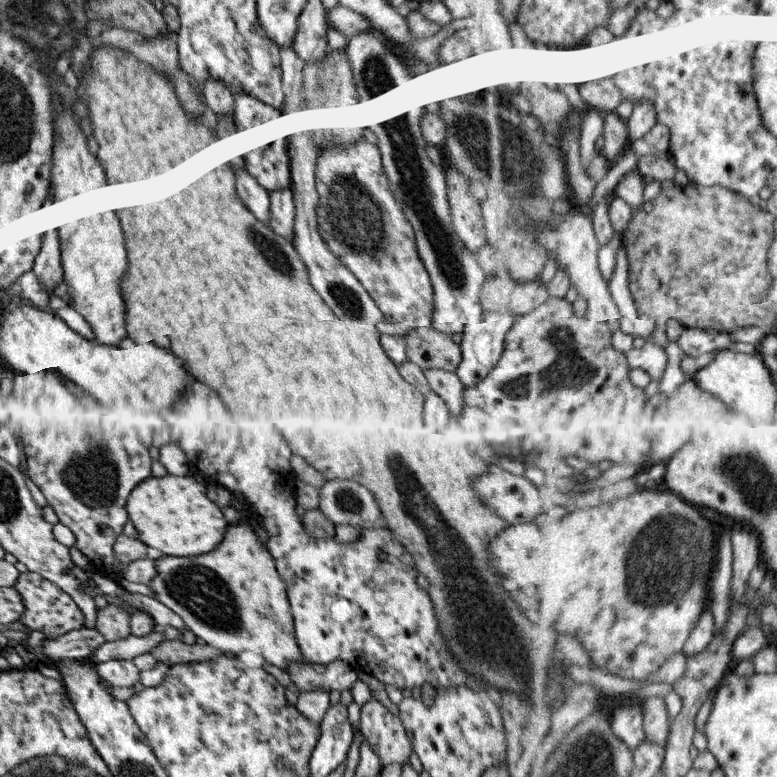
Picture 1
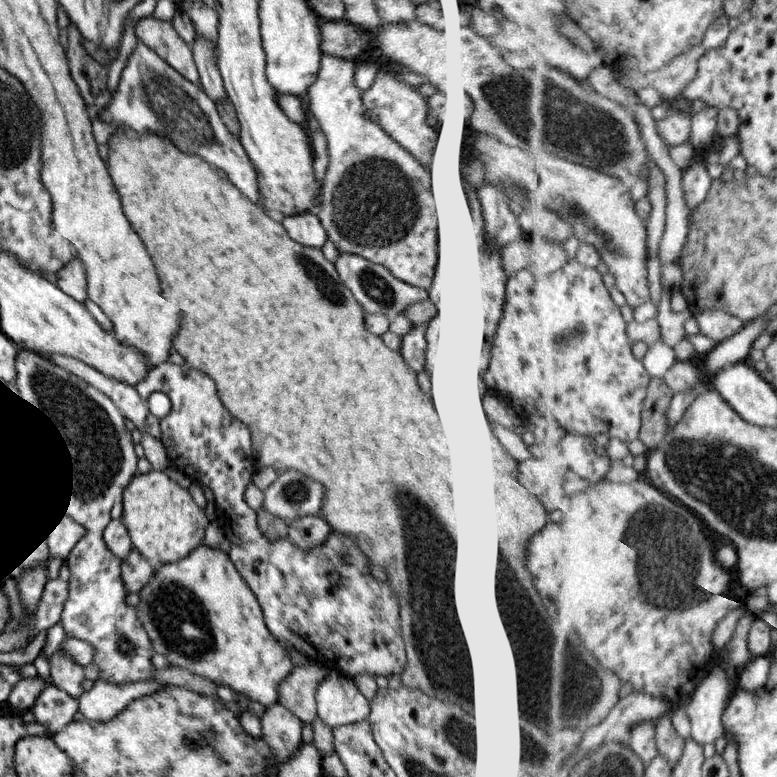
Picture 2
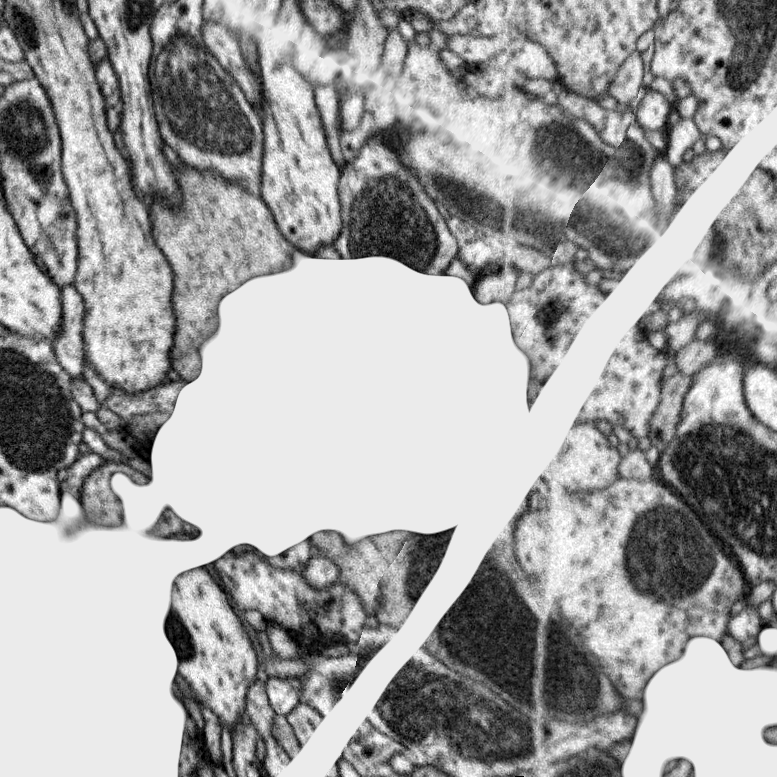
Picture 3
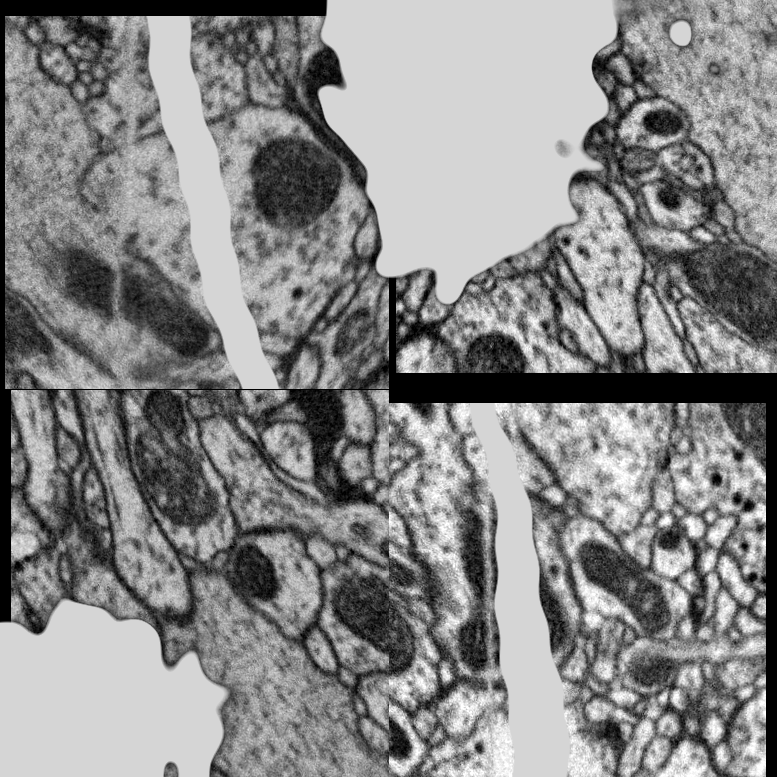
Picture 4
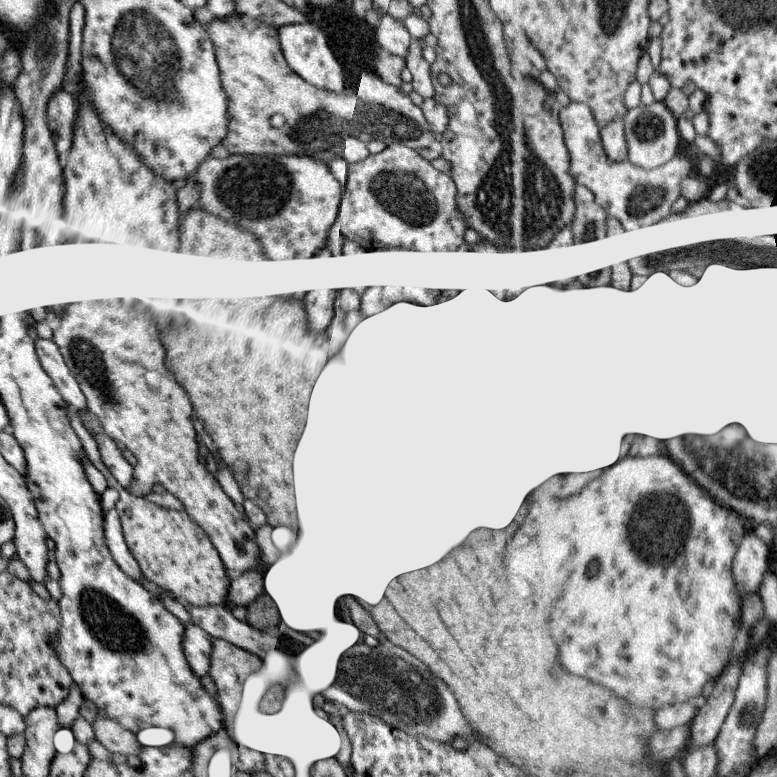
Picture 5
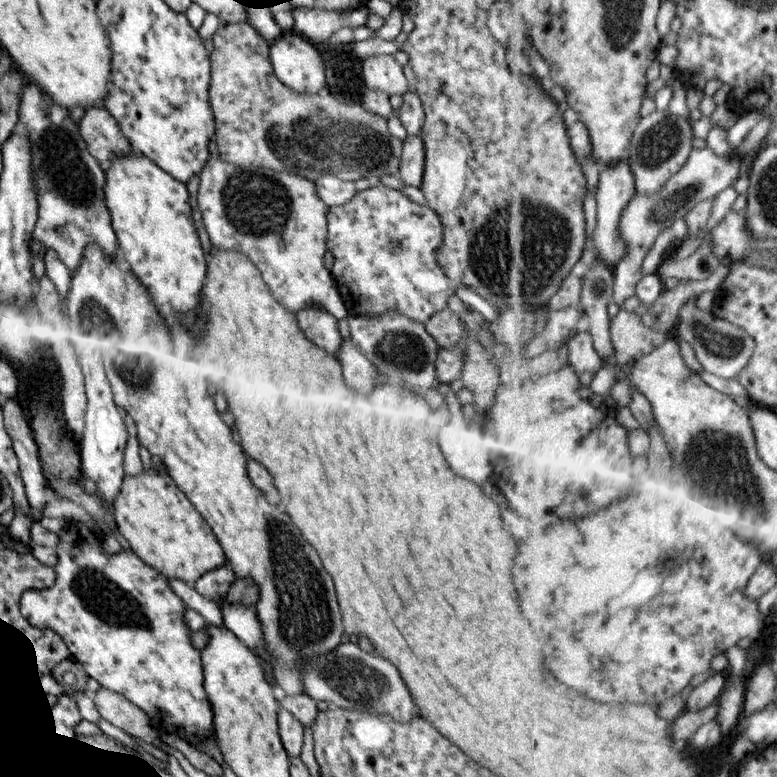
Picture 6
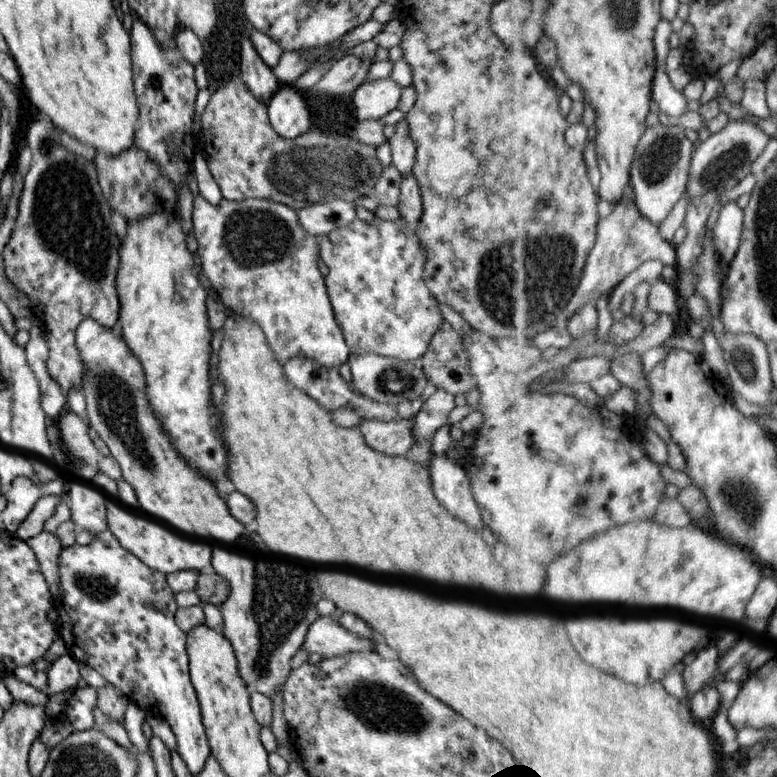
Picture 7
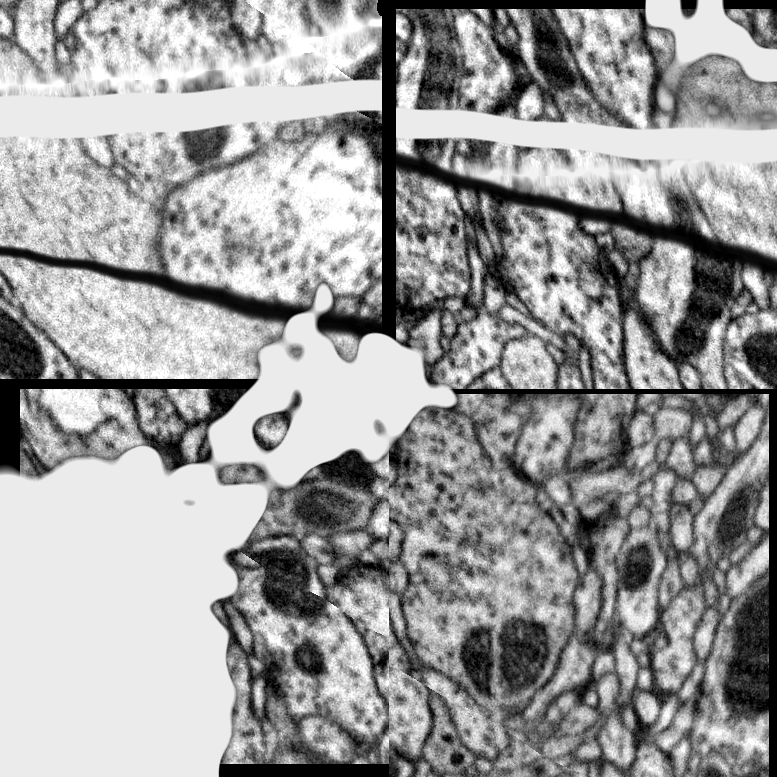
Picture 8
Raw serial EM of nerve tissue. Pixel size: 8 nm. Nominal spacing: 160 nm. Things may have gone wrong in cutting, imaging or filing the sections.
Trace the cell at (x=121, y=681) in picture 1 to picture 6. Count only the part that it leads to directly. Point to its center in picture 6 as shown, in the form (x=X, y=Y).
(x=64, y=716)

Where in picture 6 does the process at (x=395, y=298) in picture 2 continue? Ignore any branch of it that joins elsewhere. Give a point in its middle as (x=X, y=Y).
(x=402, y=350)

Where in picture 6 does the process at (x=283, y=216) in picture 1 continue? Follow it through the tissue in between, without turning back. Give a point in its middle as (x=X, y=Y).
(x=321, y=328)

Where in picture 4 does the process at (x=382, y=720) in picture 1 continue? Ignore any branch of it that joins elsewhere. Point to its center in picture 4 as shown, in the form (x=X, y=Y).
(x=734, y=367)

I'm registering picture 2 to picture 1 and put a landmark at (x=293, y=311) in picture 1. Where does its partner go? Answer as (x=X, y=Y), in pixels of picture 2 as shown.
(x=313, y=296)

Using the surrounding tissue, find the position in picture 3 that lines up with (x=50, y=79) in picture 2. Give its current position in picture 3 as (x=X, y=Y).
(x=84, y=79)

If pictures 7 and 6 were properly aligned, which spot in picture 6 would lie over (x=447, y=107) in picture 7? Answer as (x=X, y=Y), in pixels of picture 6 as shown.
(x=449, y=108)

